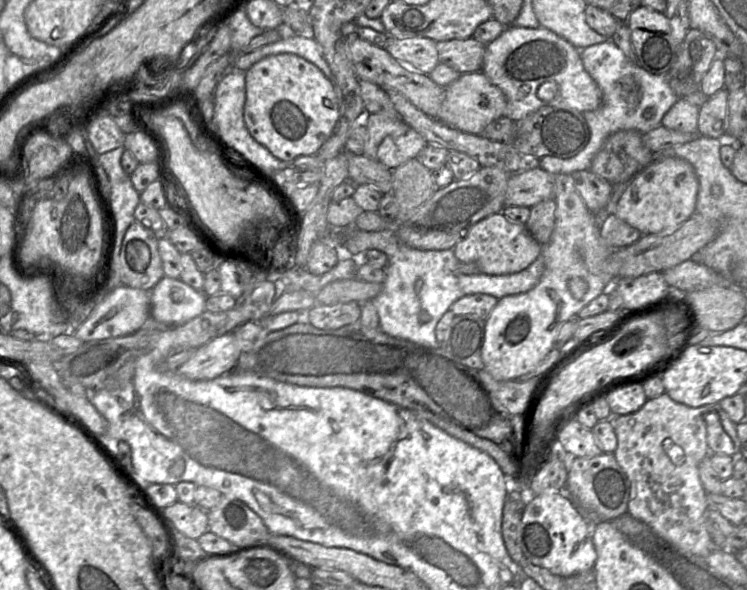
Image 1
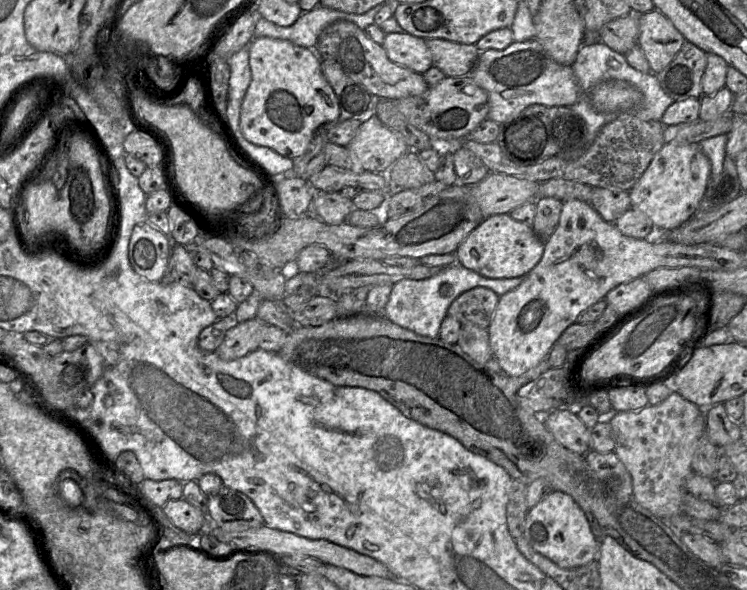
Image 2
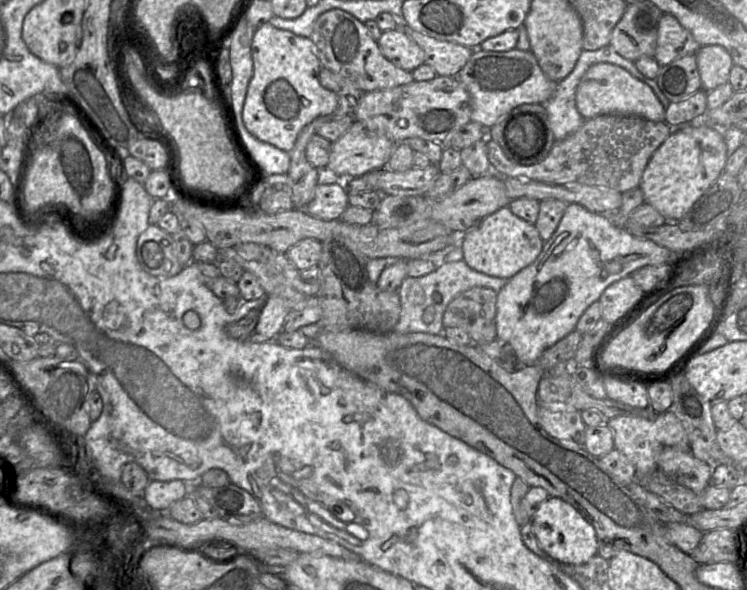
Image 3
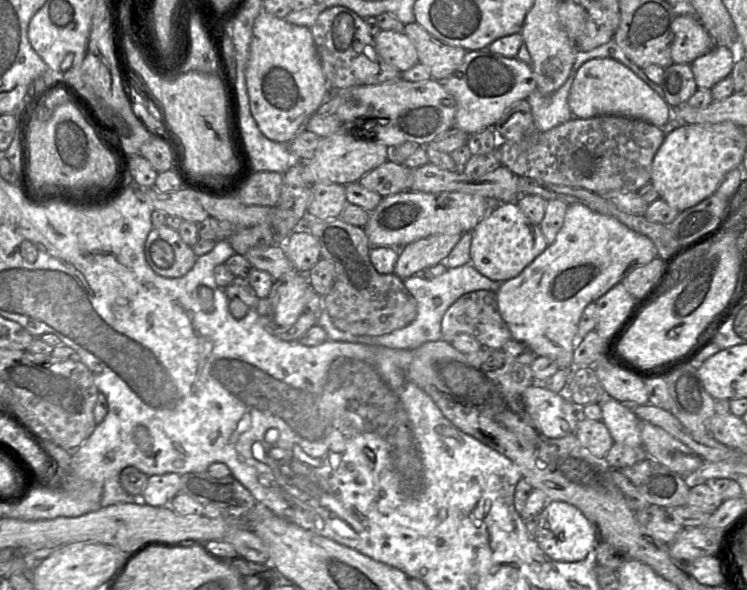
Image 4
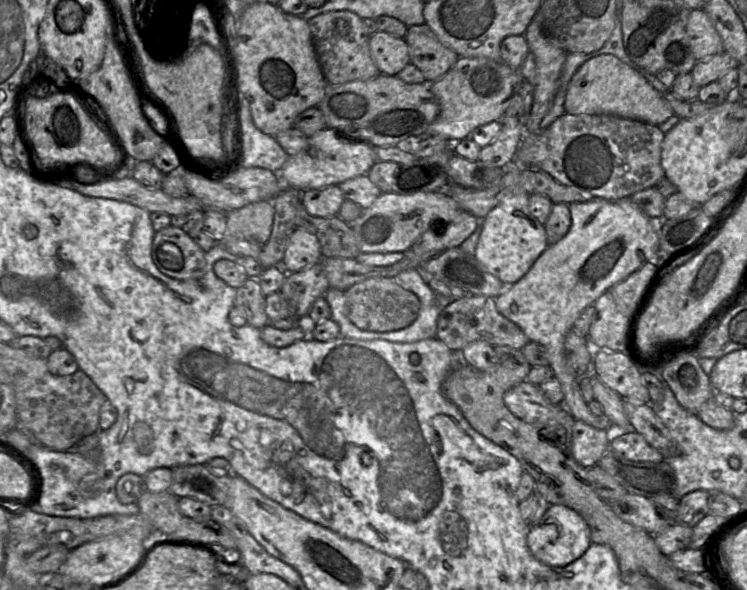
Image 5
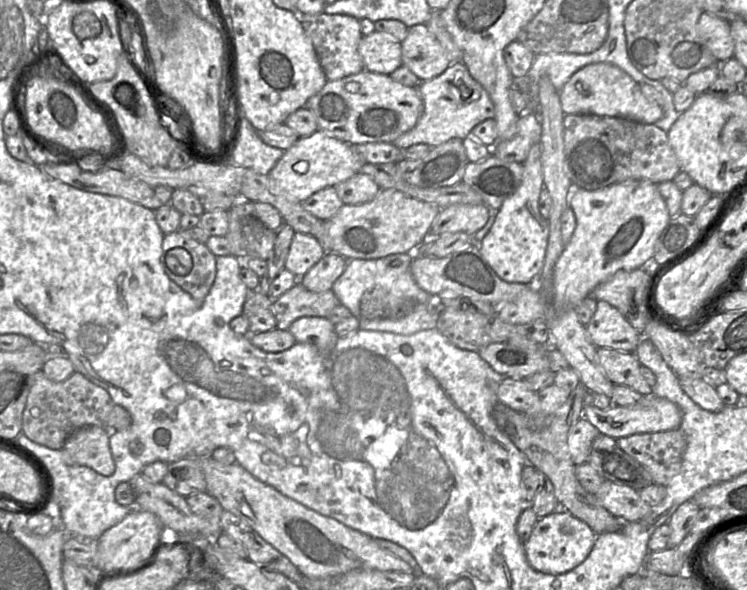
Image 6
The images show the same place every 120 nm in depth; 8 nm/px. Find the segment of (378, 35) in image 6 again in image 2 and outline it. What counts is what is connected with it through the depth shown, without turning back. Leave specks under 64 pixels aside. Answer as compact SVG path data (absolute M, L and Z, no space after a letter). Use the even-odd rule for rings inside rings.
M407 32L385 33L382 43L393 62L423 74L432 65L432 54L424 38Z

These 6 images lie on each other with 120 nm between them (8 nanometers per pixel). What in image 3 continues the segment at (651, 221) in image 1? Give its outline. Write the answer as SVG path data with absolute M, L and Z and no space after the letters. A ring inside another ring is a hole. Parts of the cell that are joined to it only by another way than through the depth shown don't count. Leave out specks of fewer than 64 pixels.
M691 121L690 125L675 129L667 137L651 156L638 186L643 192L644 203L653 206L666 221L679 221L724 171L728 159L722 133L711 126L696 122L698 121Z

